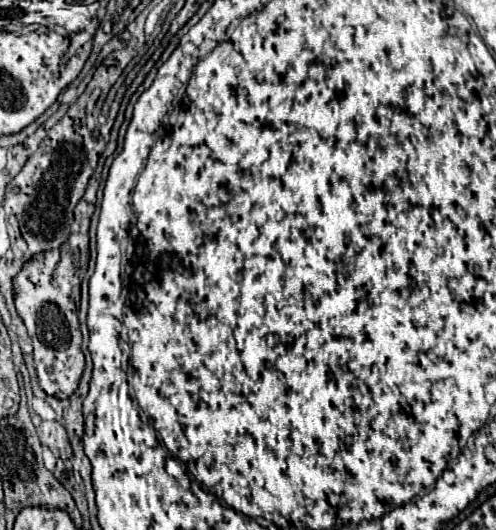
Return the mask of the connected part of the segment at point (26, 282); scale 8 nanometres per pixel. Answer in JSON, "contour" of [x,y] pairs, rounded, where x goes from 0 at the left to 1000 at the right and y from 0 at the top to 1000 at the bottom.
{"contour":[[[202,326],[185,330],[177,357],[161,383],[153,387],[153,417],[161,421],[161,440],[145,443],[121,470],[89,477],[85,492],[65,489],[32,519],[32,579],[36,594],[52,609],[56,632],[69,651],[69,689],[77,704],[77,726],[93,745],[113,753],[137,753],[161,723],[169,700],[169,666],[161,658],[165,632],[157,617],[157,572],[161,572],[161,534],[177,508],[177,425],[194,387],[194,360],[202,345]]]}

